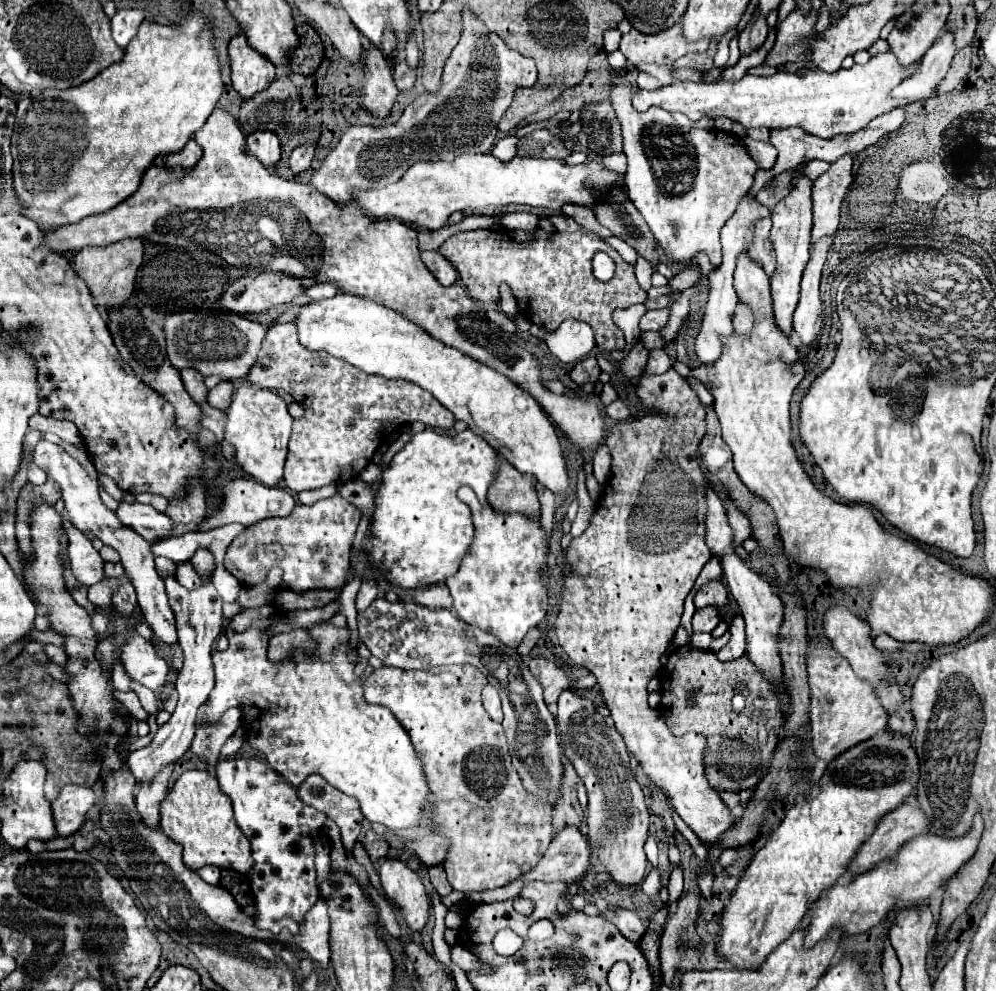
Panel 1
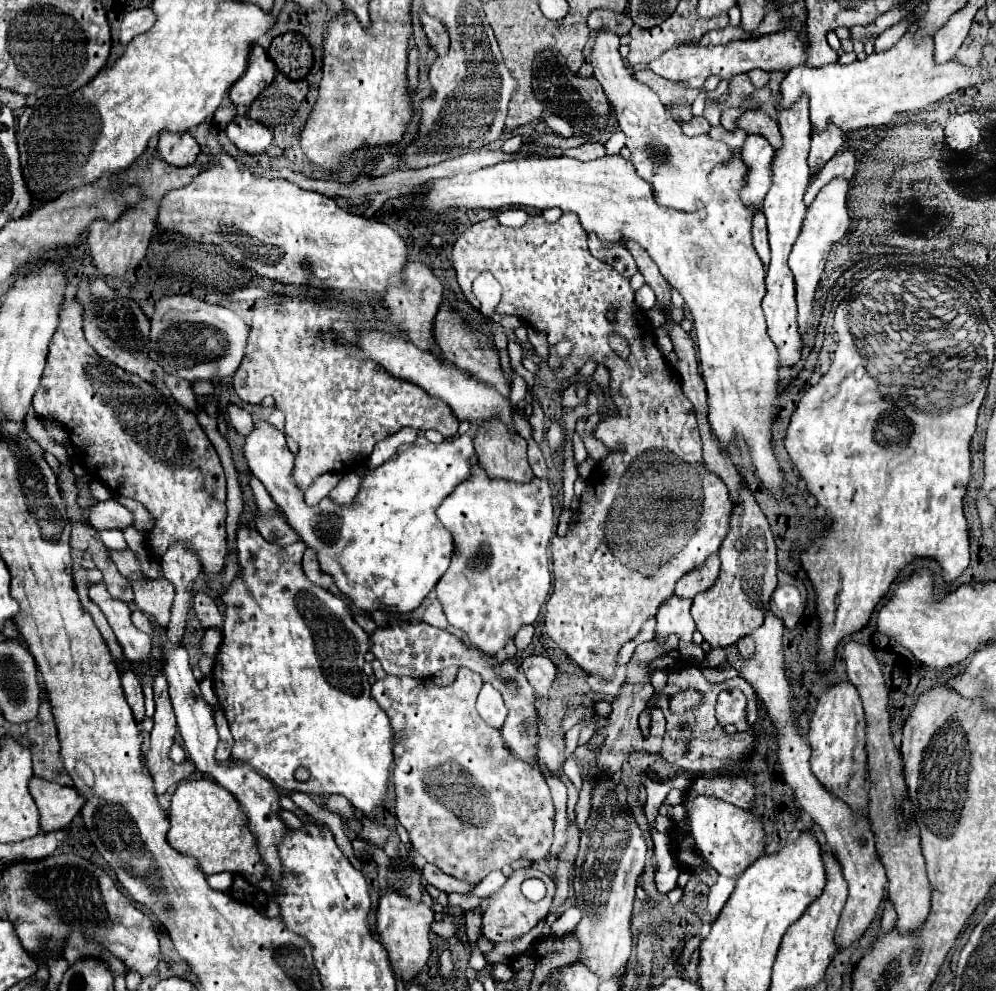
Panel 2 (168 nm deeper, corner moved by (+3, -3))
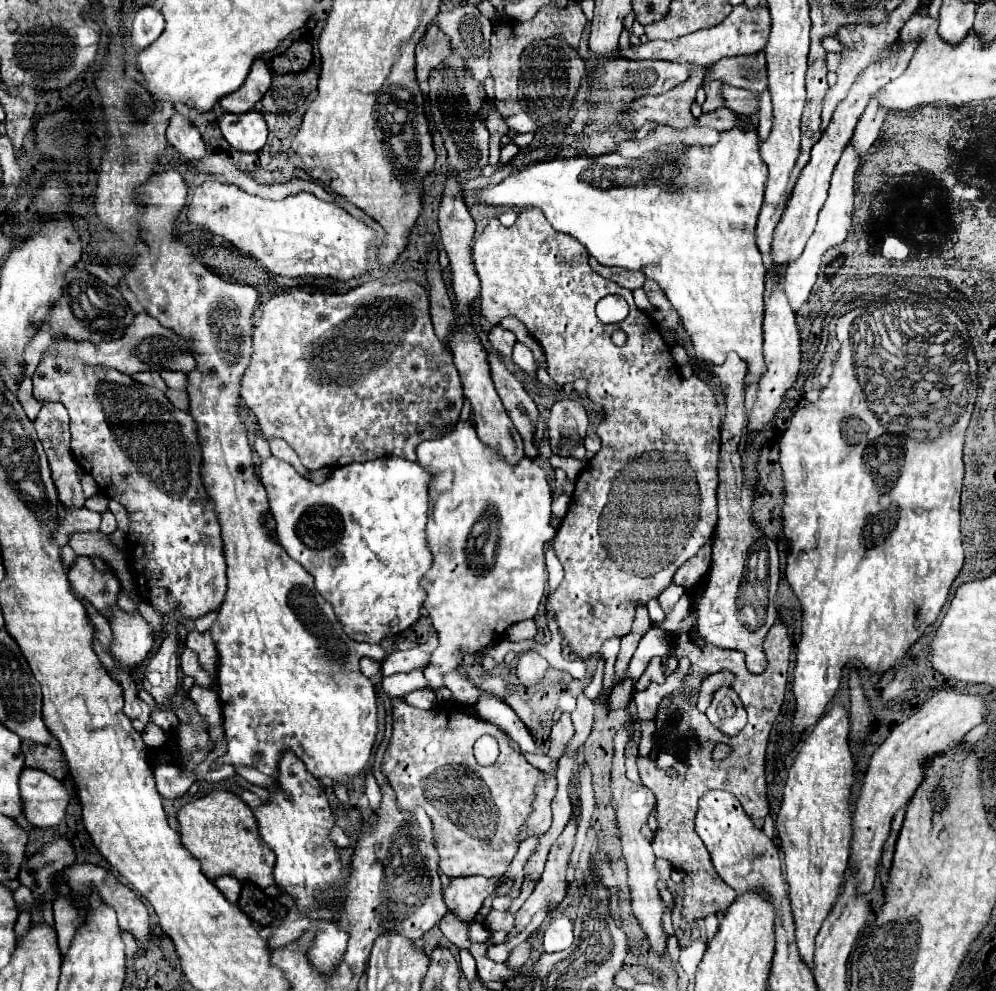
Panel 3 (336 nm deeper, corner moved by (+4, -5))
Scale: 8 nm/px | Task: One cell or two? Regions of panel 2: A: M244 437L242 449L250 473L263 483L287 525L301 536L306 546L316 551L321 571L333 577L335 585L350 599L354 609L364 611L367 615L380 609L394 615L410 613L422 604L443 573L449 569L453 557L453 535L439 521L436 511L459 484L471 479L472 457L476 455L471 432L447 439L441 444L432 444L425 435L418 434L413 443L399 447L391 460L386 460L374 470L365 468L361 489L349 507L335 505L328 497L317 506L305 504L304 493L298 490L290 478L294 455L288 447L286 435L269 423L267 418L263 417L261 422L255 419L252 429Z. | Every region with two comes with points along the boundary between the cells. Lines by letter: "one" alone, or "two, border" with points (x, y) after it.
A: one

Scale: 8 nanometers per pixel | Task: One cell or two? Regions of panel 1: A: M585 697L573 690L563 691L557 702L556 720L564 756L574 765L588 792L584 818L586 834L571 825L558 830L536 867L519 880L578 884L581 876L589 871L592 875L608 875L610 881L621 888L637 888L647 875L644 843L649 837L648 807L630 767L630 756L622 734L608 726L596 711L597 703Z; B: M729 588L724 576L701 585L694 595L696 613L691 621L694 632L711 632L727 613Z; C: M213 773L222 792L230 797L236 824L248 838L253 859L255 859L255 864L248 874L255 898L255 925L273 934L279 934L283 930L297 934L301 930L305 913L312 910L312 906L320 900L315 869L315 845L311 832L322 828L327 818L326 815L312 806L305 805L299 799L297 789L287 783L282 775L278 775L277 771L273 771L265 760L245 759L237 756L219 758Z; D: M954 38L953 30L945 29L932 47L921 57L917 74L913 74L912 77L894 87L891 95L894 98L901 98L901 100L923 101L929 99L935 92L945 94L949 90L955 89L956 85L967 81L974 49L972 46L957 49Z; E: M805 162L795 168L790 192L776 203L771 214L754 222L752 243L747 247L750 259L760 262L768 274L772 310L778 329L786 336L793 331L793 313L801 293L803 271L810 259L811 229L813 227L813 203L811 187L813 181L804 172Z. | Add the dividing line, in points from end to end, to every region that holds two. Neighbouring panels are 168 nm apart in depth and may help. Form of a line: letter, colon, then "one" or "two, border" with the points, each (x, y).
A: two, border (586, 834), (589, 851), (588, 870)
B: two, border (696, 608), (711, 605), (723, 617)
C: one
D: two, border (957, 49), (951, 58), (947, 72), (936, 86), (936, 91)
E: two, border (769, 215), (771, 227), (768, 235), (776, 258), (776, 266), (773, 273), (769, 276)

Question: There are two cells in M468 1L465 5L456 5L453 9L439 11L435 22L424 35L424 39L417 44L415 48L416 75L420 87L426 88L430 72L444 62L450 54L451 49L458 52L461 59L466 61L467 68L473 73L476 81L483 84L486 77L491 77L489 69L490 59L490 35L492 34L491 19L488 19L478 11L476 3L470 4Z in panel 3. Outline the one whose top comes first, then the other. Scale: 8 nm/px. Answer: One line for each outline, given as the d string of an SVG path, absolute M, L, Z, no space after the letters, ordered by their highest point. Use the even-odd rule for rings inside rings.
M468 1L465 5L456 5L453 9L439 11L435 18L446 36L450 37L451 49L458 52L461 59L466 61L467 68L473 73L476 81L483 84L486 77L491 77L489 69L490 59L490 35L492 34L491 19L488 19L478 11L476 3L470 4Z
M437 22L431 23L424 39L415 48L416 75L420 87L427 87L430 72L444 62L450 52L450 37L442 32Z

